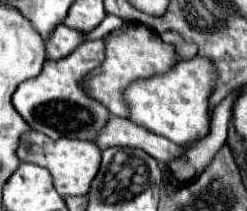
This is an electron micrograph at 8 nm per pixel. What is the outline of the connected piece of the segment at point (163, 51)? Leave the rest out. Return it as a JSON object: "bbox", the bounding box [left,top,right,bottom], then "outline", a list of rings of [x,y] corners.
{"bbox":[80,23,176,117],"outline":[[[124,23],[120,29],[108,33],[104,37],[104,41],[106,41],[106,59],[102,61],[100,67],[90,71],[80,81],[80,87],[86,91],[88,97],[102,103],[112,115],[128,117],[126,115],[128,107],[126,107],[126,103],[122,99],[124,87],[130,81],[138,79],[138,77],[152,77],[152,75],[158,75],[158,73],[166,73],[176,63],[174,47],[166,45],[160,39],[160,35],[154,33],[154,29],[150,29],[150,27],[142,25],[142,23]]]}

